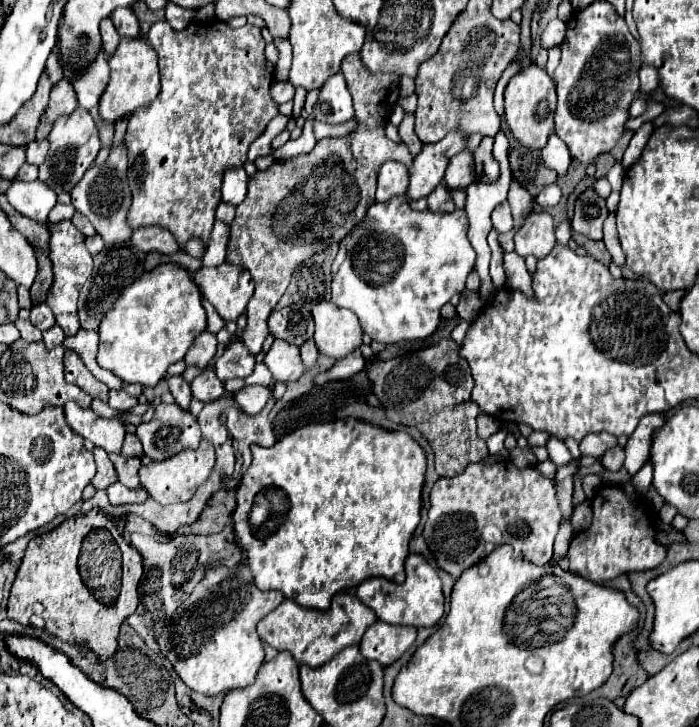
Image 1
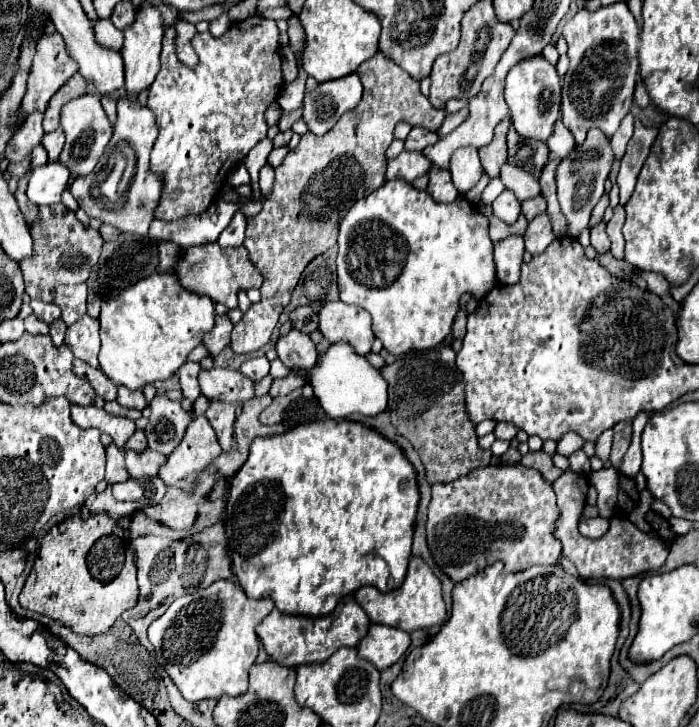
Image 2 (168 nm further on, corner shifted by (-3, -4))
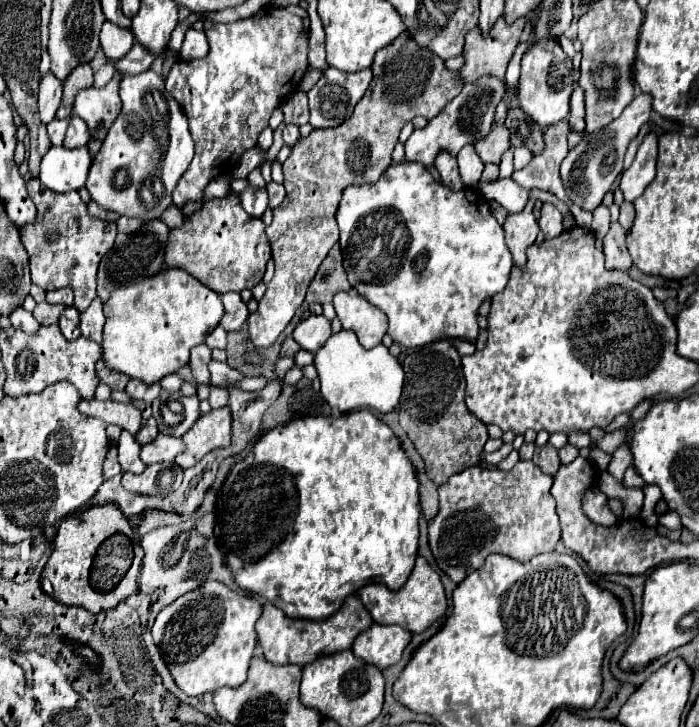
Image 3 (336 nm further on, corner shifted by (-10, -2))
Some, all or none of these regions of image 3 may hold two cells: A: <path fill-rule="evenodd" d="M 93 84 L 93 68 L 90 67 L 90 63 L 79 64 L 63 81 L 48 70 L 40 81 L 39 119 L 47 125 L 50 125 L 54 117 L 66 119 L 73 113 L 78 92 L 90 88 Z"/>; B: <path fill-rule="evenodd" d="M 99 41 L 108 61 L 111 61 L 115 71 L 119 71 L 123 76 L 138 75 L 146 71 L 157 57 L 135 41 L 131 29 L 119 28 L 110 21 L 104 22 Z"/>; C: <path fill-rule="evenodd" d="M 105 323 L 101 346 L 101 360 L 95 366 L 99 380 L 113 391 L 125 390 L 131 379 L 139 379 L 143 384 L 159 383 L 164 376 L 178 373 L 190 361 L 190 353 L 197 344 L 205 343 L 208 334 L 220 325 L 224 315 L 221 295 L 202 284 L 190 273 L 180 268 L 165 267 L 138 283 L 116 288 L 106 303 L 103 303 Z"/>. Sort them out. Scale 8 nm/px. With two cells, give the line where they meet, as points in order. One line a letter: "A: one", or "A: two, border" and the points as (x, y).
A: two, border (63, 81), (60, 103), (55, 112), (56, 116)
B: two, border (136, 42), (124, 55), (113, 63)
C: two, border (101, 359), (111, 370), (121, 372), (131, 378)

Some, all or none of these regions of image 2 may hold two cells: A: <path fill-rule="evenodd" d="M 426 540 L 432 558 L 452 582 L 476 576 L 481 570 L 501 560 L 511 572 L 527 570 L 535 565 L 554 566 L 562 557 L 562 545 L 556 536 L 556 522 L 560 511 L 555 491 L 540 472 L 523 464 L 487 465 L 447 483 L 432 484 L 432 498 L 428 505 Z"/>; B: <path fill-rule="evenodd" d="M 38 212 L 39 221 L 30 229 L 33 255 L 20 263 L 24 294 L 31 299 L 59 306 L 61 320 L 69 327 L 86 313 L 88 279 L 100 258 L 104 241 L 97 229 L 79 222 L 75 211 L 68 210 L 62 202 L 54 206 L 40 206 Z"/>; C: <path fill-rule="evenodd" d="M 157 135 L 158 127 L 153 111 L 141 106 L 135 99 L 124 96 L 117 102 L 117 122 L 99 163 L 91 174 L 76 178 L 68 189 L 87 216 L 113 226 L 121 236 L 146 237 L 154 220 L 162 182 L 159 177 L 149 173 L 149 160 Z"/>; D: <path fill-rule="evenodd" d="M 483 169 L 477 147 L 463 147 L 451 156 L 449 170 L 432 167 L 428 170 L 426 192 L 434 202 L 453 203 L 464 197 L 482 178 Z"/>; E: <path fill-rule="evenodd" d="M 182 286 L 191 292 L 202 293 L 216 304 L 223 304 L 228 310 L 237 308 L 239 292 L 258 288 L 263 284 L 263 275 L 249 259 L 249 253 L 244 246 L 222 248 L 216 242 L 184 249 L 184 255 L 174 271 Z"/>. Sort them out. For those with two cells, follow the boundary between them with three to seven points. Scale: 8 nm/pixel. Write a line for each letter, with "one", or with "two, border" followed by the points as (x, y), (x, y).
A: one
B: one
C: one
D: two, border (449, 170), (454, 188), (460, 196)
E: one

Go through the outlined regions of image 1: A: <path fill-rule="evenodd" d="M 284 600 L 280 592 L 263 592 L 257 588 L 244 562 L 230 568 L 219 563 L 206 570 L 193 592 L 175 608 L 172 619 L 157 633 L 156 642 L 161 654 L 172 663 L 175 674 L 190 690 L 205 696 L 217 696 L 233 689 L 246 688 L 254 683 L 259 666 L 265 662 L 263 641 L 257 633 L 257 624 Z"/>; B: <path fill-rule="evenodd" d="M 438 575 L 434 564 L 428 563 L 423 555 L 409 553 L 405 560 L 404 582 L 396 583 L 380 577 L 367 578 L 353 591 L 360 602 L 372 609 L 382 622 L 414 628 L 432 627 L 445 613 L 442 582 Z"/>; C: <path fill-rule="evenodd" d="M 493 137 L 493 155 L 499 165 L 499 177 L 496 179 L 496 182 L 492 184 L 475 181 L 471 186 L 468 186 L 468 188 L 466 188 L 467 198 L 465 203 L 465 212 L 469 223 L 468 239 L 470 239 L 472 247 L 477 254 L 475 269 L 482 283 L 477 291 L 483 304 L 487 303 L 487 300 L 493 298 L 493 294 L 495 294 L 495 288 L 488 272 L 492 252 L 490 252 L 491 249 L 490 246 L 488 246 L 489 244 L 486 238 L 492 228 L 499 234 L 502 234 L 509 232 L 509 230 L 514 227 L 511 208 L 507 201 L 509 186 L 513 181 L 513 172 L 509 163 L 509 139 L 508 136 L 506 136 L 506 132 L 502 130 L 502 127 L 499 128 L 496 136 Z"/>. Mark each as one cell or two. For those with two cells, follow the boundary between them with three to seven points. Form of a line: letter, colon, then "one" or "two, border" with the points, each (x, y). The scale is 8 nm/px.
A: one
B: one
C: two, border (506, 201), (502, 201), (491, 212), (490, 220), (493, 227)

